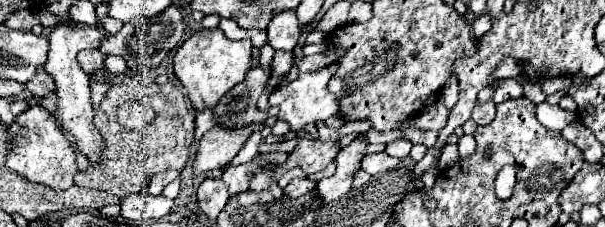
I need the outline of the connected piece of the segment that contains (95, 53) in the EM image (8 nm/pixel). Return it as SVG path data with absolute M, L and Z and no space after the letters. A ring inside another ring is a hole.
M84 50L78 54L78 62L86 74L94 74L104 66L106 56L100 50Z

